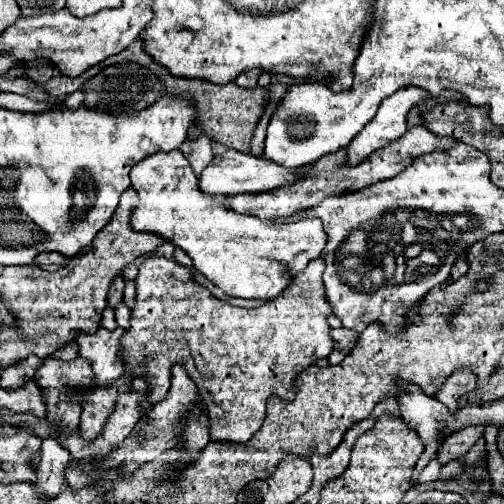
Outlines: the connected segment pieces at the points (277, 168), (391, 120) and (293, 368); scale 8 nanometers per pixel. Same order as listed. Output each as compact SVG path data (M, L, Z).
M226 150L220 156L216 156L200 174L198 186L204 194L210 196L232 196L232 194L244 194L244 192L268 192L274 188L280 188L284 184L294 184L302 178L306 178L306 168L284 168L276 162L268 162L266 158L256 158L252 154L240 154L236 150Z
M410 86L384 98L376 118L372 118L372 122L368 122L368 126L364 126L364 130L360 130L360 134L356 134L356 138L352 138L350 146L344 150L346 166L356 166L372 152L402 138L406 132L406 116L410 108L428 96L430 94L426 90Z
M146 258L140 266L140 272L138 272L138 278L136 278L136 304L130 312L130 328L124 332L124 340L120 340L120 358L124 358L124 372L130 374L130 378L144 378L148 382L148 394L146 394L146 400L150 400L150 404L158 404L158 400L162 400L170 388L168 380L170 380L170 372L164 372L172 368L174 362L180 362L186 372L190 374L190 378L196 382L196 386L202 390L202 392L208 392L208 400L206 400L206 408L208 408L208 416L210 416L210 438L212 440L228 440L228 442L248 442L256 432L258 428L262 426L264 422L264 414L266 414L266 400L270 396L278 396L280 400L290 400L294 396L294 378L308 366L312 366L316 360L320 358L328 358L328 354L332 352L332 338L330 338L330 326L328 326L328 314L332 312L326 296L324 296L324 288L322 288L322 282L312 282L312 284L304 284L304 280L296 280L292 278L292 286L288 286L288 290L284 290L284 294L280 294L280 298L274 298L272 302L264 302L262 306L258 308L236 308L236 306L230 306L226 304L224 300L218 300L210 294L210 290L206 286L200 286L196 284L192 278L190 278L190 270L178 262L172 262L168 258Z

